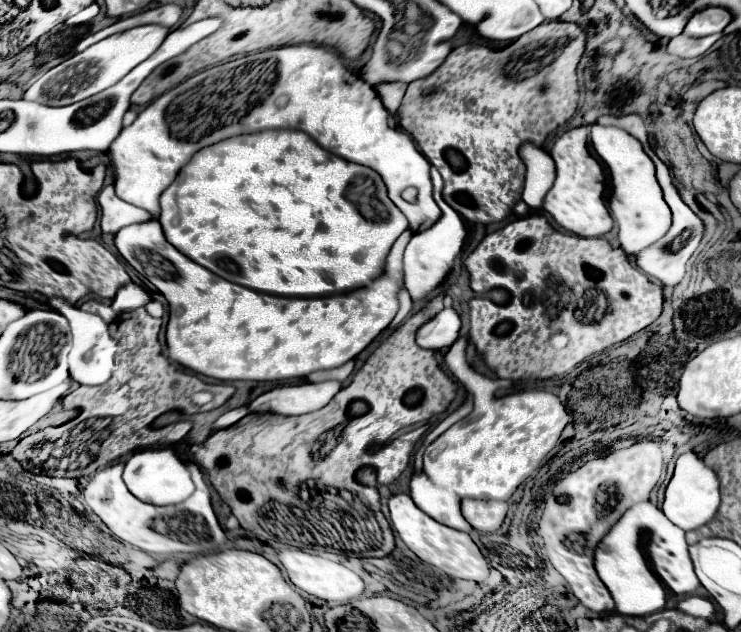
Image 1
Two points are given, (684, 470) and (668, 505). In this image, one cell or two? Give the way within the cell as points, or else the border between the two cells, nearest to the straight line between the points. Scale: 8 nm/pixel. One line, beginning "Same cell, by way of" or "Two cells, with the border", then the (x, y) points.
Same cell, by way of (679, 488)

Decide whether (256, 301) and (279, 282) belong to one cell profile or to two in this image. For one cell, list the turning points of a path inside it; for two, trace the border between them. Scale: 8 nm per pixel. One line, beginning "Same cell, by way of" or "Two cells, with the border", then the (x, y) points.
Two cells, with the border (190, 258), (213, 272), (213, 274), (229, 280), (229, 282), (277, 296), (323, 297), (349, 293), (359, 288)

